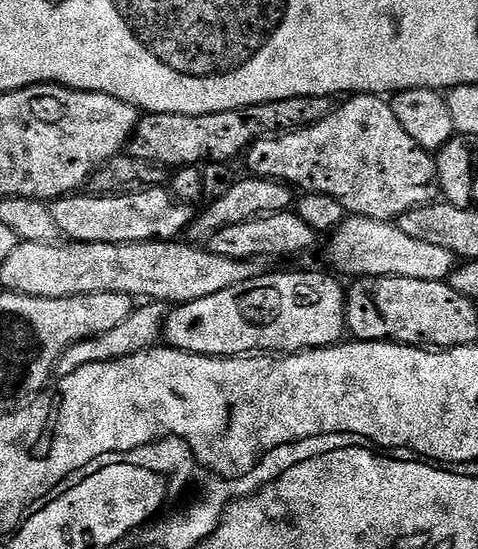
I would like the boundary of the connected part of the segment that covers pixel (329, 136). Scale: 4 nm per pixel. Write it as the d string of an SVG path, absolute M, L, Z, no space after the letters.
M352 94L345 100L348 100L345 104L337 103L329 116L322 118L322 122L295 132L295 139L312 140L312 144L300 144L293 150L292 156L296 159L293 164L288 161L286 153L276 152L277 141L272 138L254 142L246 153L247 159L268 160L273 155L275 179L284 181L296 190L330 194L330 198L338 198L338 202L342 202L345 213L353 216L396 222L402 214L433 203L440 190L433 153L418 146L418 142L414 142L414 138L402 130L398 118L394 118L391 103L380 94Z

